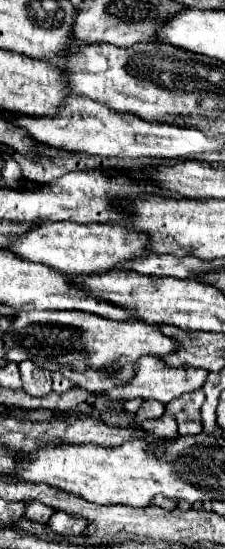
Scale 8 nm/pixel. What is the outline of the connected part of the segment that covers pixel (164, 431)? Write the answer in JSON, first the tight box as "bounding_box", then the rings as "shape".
{"bounding_box":[142,413,178,439],"shape":[[[164,413],[160,419],[142,423],[142,429],[144,429],[148,435],[158,437],[158,439],[174,439],[174,437],[178,437],[176,419],[174,419],[174,415],[170,415],[170,413]]]}

